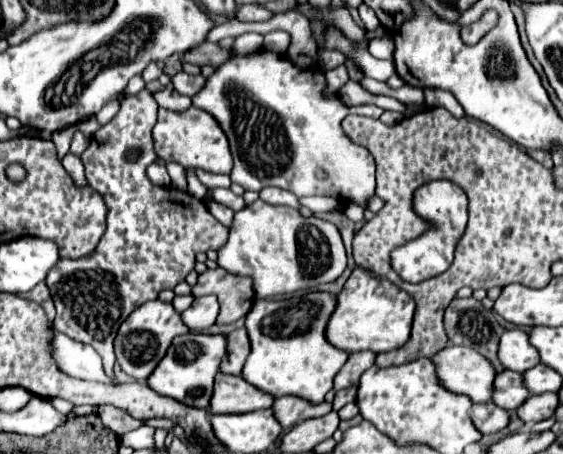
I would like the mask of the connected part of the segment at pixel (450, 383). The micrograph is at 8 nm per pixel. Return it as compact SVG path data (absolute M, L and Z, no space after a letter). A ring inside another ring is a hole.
M448 345L442 351L438 351L436 355L430 357L436 369L436 377L440 381L440 385L452 393L462 393L468 395L472 399L472 403L486 403L490 401L492 395L492 381L494 381L494 367L490 361L486 361L480 353L476 353L470 347L456 347L456 345Z

